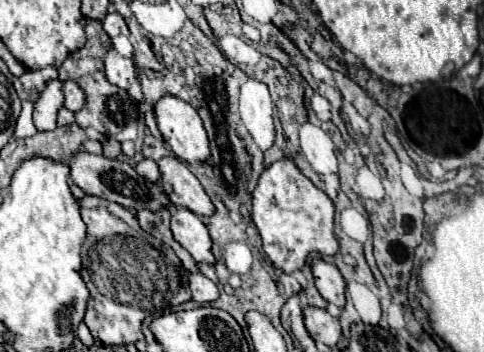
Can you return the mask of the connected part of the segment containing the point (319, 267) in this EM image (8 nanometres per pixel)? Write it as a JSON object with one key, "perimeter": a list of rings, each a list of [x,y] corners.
{"perimeter":[[[313,258],[311,272],[313,272],[319,294],[327,302],[343,308],[345,306],[345,280],[343,280],[341,272],[337,270],[337,266],[325,262],[323,258]]]}

